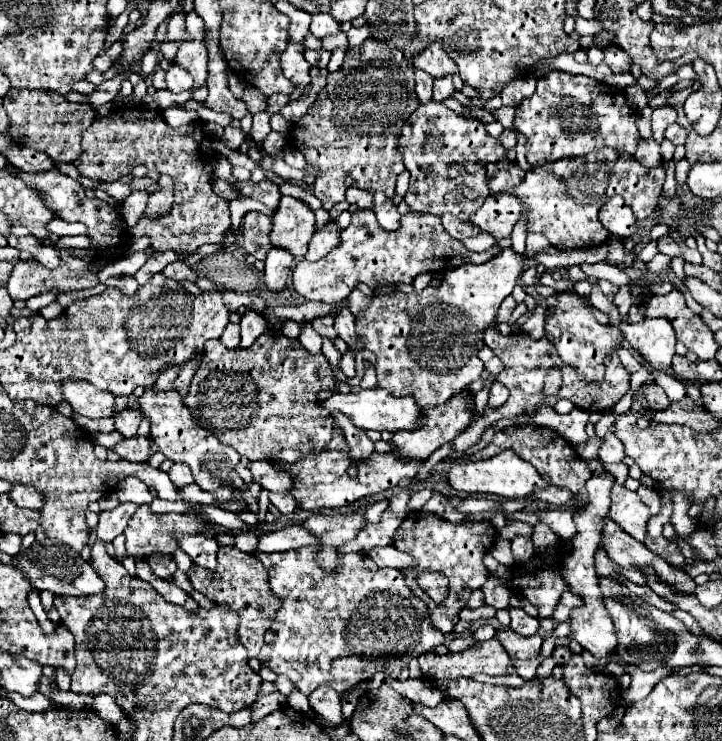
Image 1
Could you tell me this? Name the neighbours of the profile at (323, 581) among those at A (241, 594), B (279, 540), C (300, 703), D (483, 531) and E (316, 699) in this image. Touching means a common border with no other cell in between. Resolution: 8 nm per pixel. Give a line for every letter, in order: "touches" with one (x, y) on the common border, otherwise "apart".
A: touches (274, 593)
B: touches (287, 550)
C: touches (302, 692)
D: touches (431, 621)
E: touches (325, 684)

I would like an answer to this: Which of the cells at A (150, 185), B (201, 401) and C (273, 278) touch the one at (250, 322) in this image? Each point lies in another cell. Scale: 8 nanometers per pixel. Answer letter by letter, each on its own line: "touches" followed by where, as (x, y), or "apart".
A: apart
B: touches (253, 341)
C: apart

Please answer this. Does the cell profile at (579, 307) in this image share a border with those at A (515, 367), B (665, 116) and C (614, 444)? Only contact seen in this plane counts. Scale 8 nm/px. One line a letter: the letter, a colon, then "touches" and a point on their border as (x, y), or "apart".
A: touches (554, 347)
B: apart
C: apart

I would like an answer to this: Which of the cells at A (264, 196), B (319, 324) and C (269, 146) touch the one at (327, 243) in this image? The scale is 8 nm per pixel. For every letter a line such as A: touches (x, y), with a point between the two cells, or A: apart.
A: apart
B: apart
C: apart

